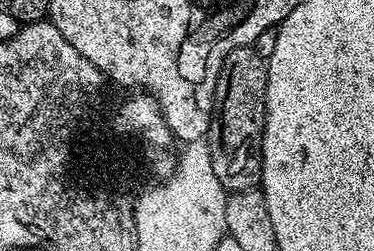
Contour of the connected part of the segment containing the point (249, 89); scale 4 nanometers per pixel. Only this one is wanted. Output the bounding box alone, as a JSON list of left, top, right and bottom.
[206,45,268,192]

